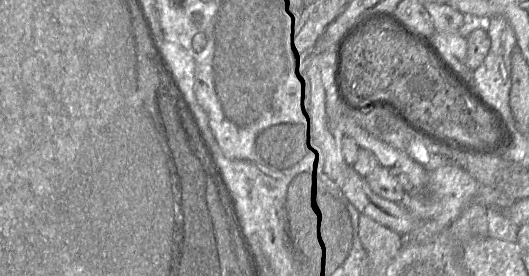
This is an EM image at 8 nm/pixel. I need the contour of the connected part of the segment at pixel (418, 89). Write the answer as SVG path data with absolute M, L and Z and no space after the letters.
M372 16L364 20L355 28L346 38L341 46L339 57L339 87L343 99L351 106L363 108L375 106L377 104L387 104L394 107L406 120L406 122L421 132L437 139L455 138L457 143L464 142L475 148L486 148L488 144L497 145L497 135L501 128L502 121L493 118L490 106L480 100L479 94L471 93L463 83L452 73L450 64L445 60L442 54L433 45L430 36L424 35L405 23L393 24L385 18Z

